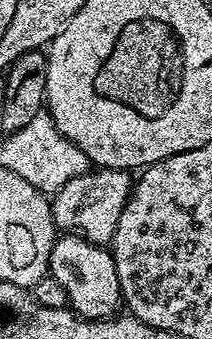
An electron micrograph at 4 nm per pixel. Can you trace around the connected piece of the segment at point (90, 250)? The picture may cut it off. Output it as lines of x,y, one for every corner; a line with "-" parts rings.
74,235
59,236
50,252
48,273
66,292
69,308
87,321
107,320
115,316
123,304
114,254
109,248
89,244

